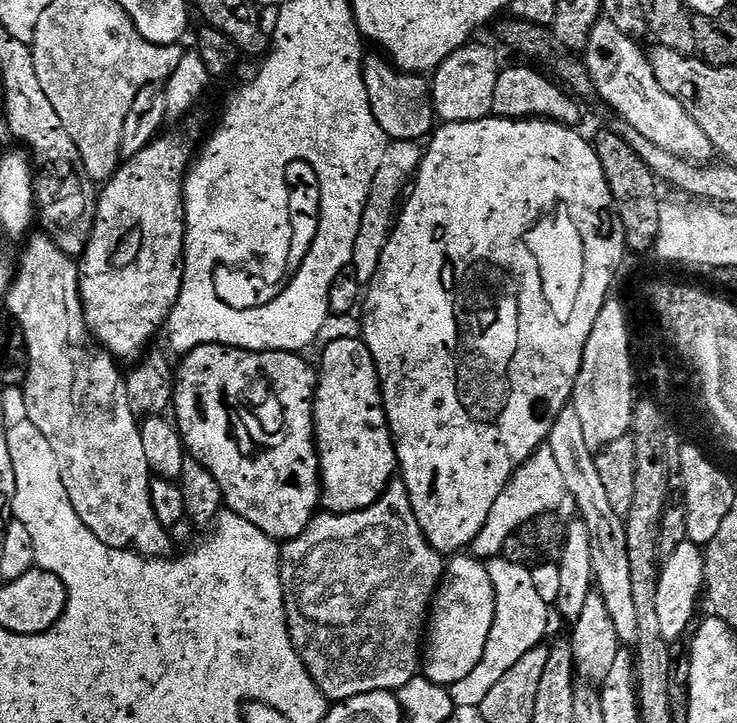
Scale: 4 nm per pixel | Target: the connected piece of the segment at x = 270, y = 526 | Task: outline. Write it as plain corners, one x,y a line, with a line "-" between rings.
207,344
198,346
187,353
178,364
174,376
174,423
180,436
184,439
184,447
191,459
200,463
209,474
216,479
224,495
227,511
236,512
246,522
258,526
266,535
277,542
287,542
298,538
310,526
312,517
317,515
322,504
322,485
320,482
320,454
316,451
316,423
312,420
312,404
316,400
316,382
318,372
304,361
303,355
294,352
247,352
241,348
231,348
225,344

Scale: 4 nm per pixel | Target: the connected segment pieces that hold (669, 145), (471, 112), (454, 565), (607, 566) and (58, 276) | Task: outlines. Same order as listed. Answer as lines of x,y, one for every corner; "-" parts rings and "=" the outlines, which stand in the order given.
602,18
594,26
588,44
582,49
582,59
588,68
588,77
592,80
595,95
601,96
615,115
634,126
643,137
668,150
678,158
708,162
714,156
710,138
702,131
702,126
690,118
690,114
678,102
678,98
670,98
662,86
658,86
656,75
652,69
651,59
639,48
633,37
622,34
614,22
=
469,42
442,61
430,76
430,99
435,115
445,124
486,120
493,115
494,86
500,69
491,47
=
456,554
447,561
444,578
430,609
430,619
426,625
426,647
422,652
423,679
449,686
459,679
466,678
480,662
486,650
486,638
490,638
490,626
494,626
496,599
494,586
490,582
487,563
481,562
471,554
=
571,404
564,407
562,413
558,414
558,419
551,427
551,432
546,441
546,447
549,448
554,459
557,461
557,467
560,468
565,493
573,500
579,519
586,524
590,536
591,560
593,564
594,582
603,601
606,602
606,610
610,613
611,621
614,622
619,640
623,645
633,645
637,640
638,634
638,614
635,613
634,594
631,593
631,575
629,550
627,549
625,519
616,514
614,506
607,497
606,490
603,489
602,478
598,475
598,468
595,461
594,450
586,442
586,436
583,433
582,422
579,421
577,410
=
29,235
24,246
24,253
20,256
20,269
18,267
15,269
12,282
8,286
6,303
8,303
9,314
16,319
13,320
15,327
22,330
28,347
28,377
24,379
22,385
26,398
28,420
34,422
34,426
38,426
38,430
42,430
46,442
50,442
50,450
54,450
54,454
58,458
62,486
66,486
66,494
70,494
70,502
74,506
76,516
82,518
82,522
92,531
96,540
100,540
111,548
126,548
129,552
137,552
139,556
167,557
171,553
168,551
172,548
172,540
168,537
171,535
169,529
164,528
162,522
158,522
158,514
154,514
154,506
150,502
150,486
154,477
146,462
146,450
142,446
142,434
136,411
130,406
130,398
126,394
126,386
124,385
126,376
123,371
120,373
121,365
93,341
92,333
88,331
84,321
84,304
80,301
80,265
73,257
67,256
49,236

